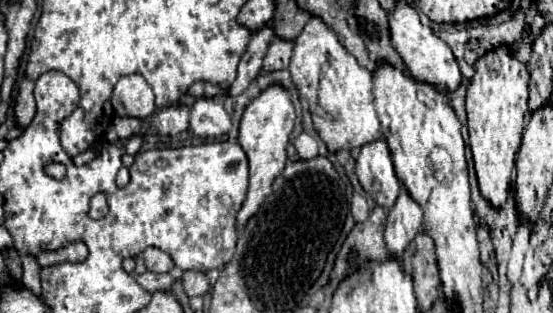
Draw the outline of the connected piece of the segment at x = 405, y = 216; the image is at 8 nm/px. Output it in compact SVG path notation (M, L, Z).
M401 188L395 206L387 214L385 244L393 258L401 258L409 242L423 230L423 212L417 202Z

